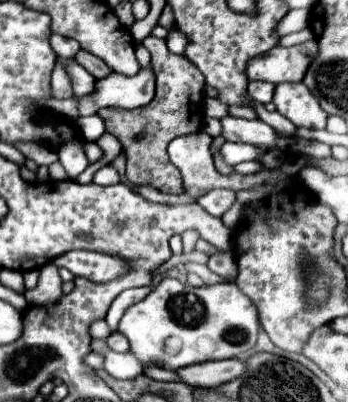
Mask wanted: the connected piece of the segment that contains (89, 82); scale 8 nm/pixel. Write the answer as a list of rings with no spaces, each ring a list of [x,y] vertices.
[[[64,59],[64,67],[68,69],[68,77],[72,77],[72,89],[74,89],[74,95],[88,95],[94,91],[94,83],[96,79],[84,71],[84,67],[80,67],[74,59]]]

